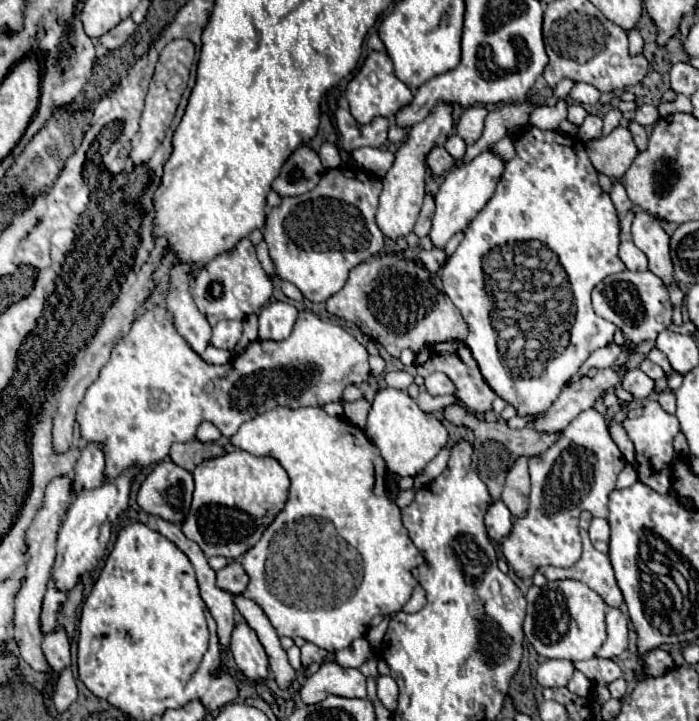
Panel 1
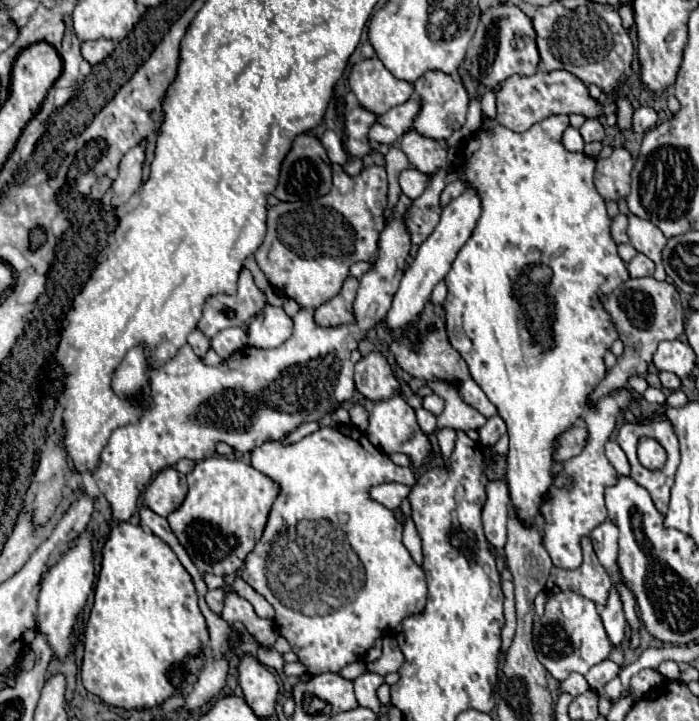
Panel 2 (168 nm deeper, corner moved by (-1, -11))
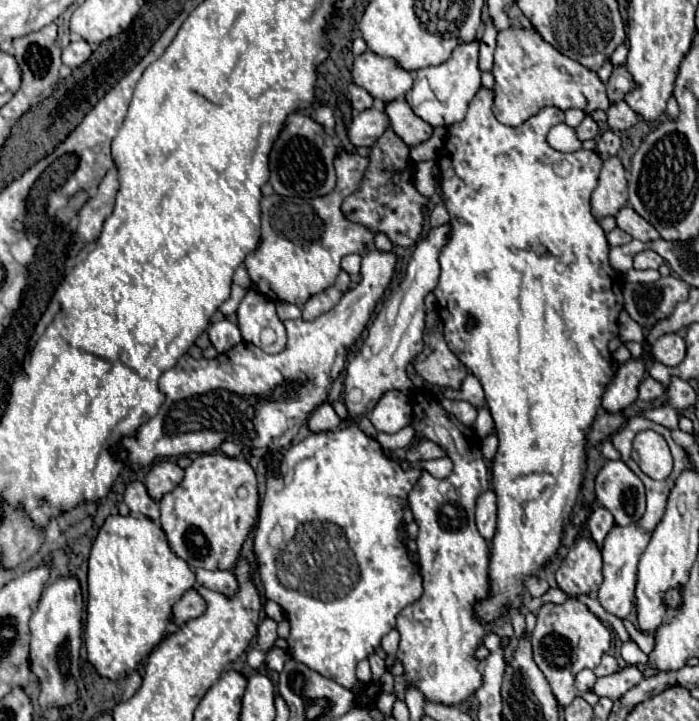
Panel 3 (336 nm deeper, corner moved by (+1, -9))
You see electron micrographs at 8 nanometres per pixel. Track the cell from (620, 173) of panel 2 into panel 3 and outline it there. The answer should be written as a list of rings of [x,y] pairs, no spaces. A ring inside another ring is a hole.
[[[618,157],[604,161],[598,187],[592,193],[592,215],[594,219],[614,217],[628,201],[628,183],[626,171]]]

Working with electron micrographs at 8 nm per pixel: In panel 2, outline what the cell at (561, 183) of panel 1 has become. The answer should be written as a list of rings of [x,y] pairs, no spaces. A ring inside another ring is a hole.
[[[552,115],[552,117],[532,125],[532,129],[528,129],[524,133],[514,133],[514,131],[498,125],[496,121],[486,121],[486,129],[488,131],[478,131],[476,137],[464,145],[464,149],[462,149],[464,151],[464,167],[462,167],[464,181],[480,193],[480,197],[482,197],[482,215],[478,219],[478,225],[476,225],[472,237],[460,249],[458,257],[452,263],[450,273],[444,279],[446,285],[448,285],[448,295],[446,295],[446,301],[444,301],[444,309],[446,309],[446,329],[448,329],[450,343],[466,359],[466,363],[470,367],[472,379],[480,385],[480,389],[486,393],[486,397],[496,405],[498,415],[504,419],[504,423],[508,427],[510,451],[508,451],[508,475],[506,475],[506,481],[508,481],[512,503],[516,505],[520,517],[524,521],[528,521],[528,523],[532,523],[534,517],[538,515],[540,501],[542,501],[544,493],[548,491],[548,487],[552,483],[552,473],[550,473],[552,457],[550,455],[552,455],[552,449],[554,449],[554,439],[556,439],[556,435],[566,431],[582,415],[582,409],[586,407],[588,393],[606,375],[604,353],[618,339],[618,333],[616,333],[614,325],[610,323],[610,317],[600,307],[600,297],[612,293],[620,283],[630,279],[628,271],[626,271],[626,265],[620,259],[620,255],[616,251],[616,243],[614,243],[614,239],[610,235],[610,217],[606,213],[604,199],[596,191],[594,181],[592,181],[594,159],[584,155],[584,153],[570,153],[562,145],[562,133],[566,131],[568,125],[570,125],[568,123],[568,115]],[[540,265],[548,265],[548,271],[550,271],[548,275],[550,277],[532,281],[534,267],[540,267]]]

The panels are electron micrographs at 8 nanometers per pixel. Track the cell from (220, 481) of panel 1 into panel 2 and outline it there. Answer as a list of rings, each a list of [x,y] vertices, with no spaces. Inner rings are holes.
[[[214,455],[196,463],[194,471],[188,475],[188,495],[184,503],[174,513],[168,515],[168,523],[178,541],[188,551],[190,559],[202,573],[212,571],[214,575],[232,575],[244,565],[244,559],[260,541],[270,507],[274,505],[278,491],[280,491],[278,483],[256,471],[252,465],[240,459],[226,459],[222,455]]]

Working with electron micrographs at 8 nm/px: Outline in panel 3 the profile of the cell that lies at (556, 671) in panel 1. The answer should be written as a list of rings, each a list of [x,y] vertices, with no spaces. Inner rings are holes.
[[[584,669],[576,675],[576,689],[580,693],[586,693],[586,691],[592,691],[592,685],[596,683],[596,675],[592,669]]]

